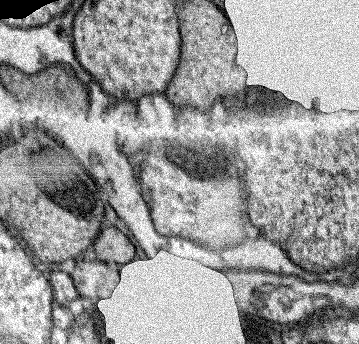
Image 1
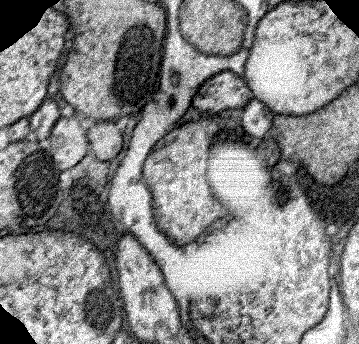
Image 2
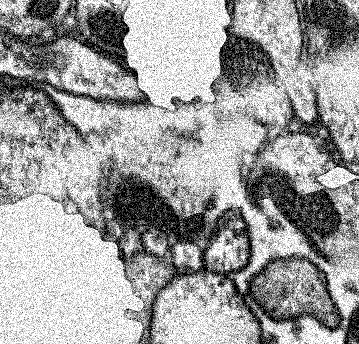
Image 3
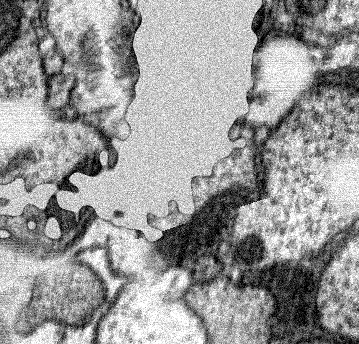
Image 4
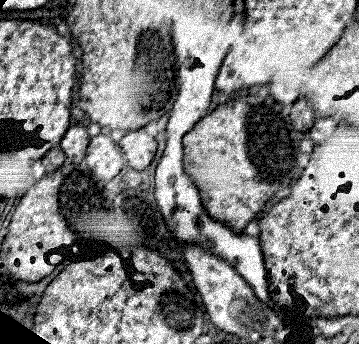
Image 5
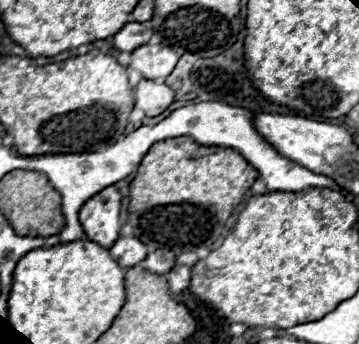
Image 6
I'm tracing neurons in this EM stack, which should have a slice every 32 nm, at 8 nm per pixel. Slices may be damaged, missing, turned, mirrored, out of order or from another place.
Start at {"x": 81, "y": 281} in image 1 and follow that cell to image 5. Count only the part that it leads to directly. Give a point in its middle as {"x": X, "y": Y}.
{"x": 104, "y": 158}

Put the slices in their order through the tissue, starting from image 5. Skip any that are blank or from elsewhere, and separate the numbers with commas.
5, 6, 3, 2, 4, 1

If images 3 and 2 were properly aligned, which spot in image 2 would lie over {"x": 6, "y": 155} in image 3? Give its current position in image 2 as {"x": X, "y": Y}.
{"x": 262, "y": 304}

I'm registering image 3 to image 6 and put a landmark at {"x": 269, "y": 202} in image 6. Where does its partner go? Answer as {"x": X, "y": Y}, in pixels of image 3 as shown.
{"x": 74, "y": 144}

